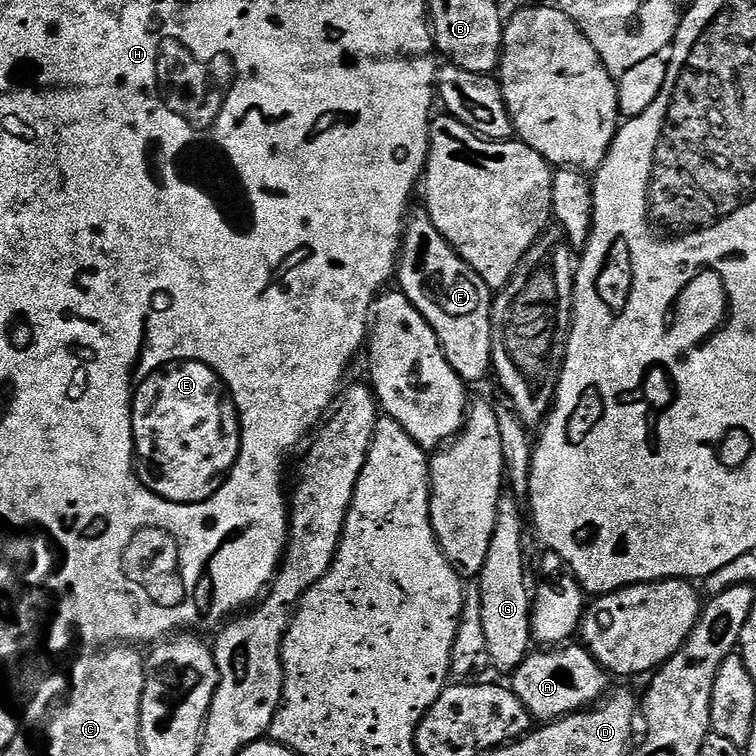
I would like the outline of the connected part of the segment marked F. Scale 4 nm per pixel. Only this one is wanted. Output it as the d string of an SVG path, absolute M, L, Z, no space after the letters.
M420 210L407 221L398 261L399 291L426 318L444 347L450 366L465 382L480 380L492 368L493 289L482 282L469 266L438 234L427 211Z

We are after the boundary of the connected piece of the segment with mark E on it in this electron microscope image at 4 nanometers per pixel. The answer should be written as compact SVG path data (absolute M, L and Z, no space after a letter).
M197 354L192 357L172 355L169 360L155 363L130 382L132 397L129 435L129 465L132 474L150 490L166 492L166 498L178 500L216 500L220 492L240 468L245 457L245 420L234 382L223 376L215 364L203 361Z

